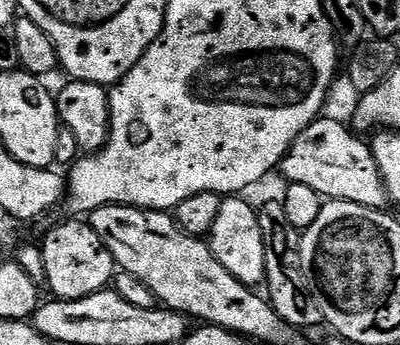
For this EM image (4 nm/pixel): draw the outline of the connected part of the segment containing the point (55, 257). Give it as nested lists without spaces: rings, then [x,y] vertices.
[[[65,219],[58,229],[46,235],[41,245],[43,263],[47,263],[48,292],[60,300],[77,300],[95,295],[114,280],[115,262],[111,251],[95,235],[92,227],[81,219]]]

